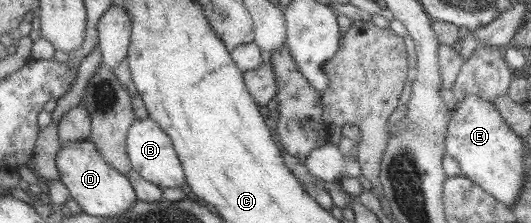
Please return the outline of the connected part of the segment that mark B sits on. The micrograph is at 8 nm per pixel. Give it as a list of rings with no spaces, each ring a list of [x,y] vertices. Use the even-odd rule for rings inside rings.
[[[148,117],[135,120],[126,134],[125,152],[127,153],[130,168],[139,173],[141,178],[162,188],[180,187],[186,182],[184,172],[171,145],[171,140],[153,120]]]

